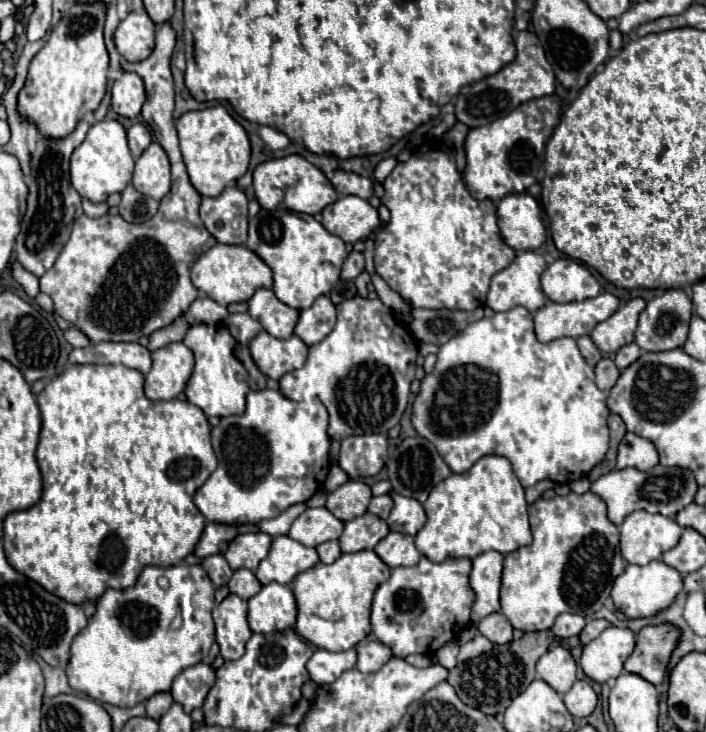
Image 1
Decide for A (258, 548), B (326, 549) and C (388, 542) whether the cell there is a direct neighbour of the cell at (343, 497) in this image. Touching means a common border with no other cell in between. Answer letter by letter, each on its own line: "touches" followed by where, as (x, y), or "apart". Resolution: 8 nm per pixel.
A: apart
B: apart
C: apart

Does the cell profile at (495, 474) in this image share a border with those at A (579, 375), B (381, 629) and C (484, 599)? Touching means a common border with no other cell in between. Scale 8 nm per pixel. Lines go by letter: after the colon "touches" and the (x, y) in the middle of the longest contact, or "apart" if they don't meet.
A: touches (494, 454)
B: touches (445, 558)
C: touches (489, 550)

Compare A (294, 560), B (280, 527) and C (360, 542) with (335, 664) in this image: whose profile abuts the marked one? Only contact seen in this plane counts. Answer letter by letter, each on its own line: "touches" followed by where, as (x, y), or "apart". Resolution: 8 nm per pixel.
A: apart
B: apart
C: apart

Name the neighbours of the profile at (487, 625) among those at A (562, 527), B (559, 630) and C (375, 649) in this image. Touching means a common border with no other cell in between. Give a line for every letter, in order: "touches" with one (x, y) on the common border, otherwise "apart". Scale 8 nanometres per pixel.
A: touches (507, 619)
B: apart
C: apart

